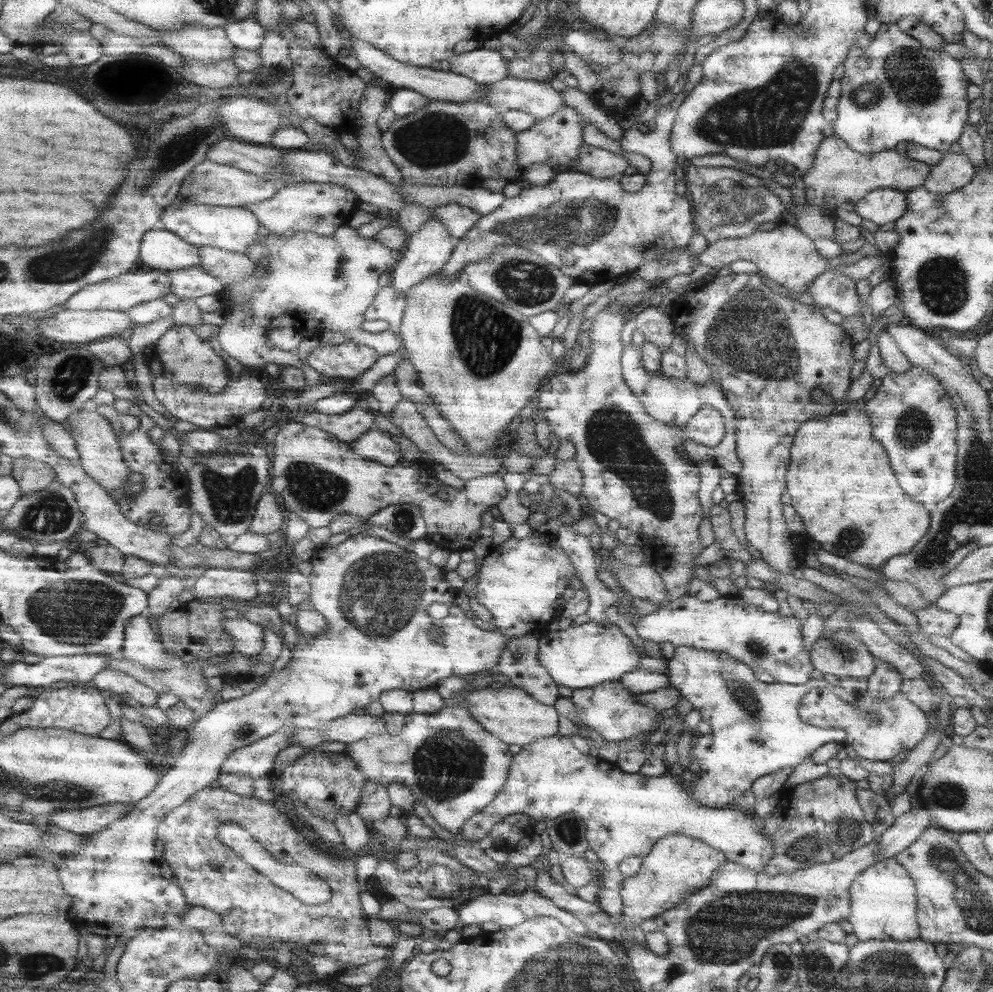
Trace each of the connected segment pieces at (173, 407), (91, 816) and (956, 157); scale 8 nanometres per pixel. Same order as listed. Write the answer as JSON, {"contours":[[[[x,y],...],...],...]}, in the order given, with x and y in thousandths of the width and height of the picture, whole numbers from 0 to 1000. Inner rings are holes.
{"contours":[[[[250,373],[244,374],[241,382],[230,383],[230,389],[224,398],[209,398],[203,392],[197,392],[192,388],[183,388],[169,381],[166,376],[156,382],[156,396],[162,407],[166,409],[168,415],[178,422],[188,423],[205,432],[232,430],[239,427],[246,419],[254,415],[260,415],[269,404],[273,397],[274,386],[266,387],[265,383],[254,379]]],[[[109,810],[107,813],[93,814],[88,816],[64,816],[48,822],[49,829],[54,833],[63,835],[81,842],[94,842],[102,837],[108,836],[114,829],[122,828],[137,810]]],[[[959,154],[949,157],[949,162],[937,168],[935,180],[931,190],[935,194],[950,197],[965,192],[969,186],[975,185],[983,176],[983,169],[971,154]]]]}

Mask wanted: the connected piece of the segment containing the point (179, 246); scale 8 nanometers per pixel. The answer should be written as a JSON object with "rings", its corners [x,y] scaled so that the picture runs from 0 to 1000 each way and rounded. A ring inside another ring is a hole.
{"rings":[[[157,230],[144,243],[142,263],[160,273],[185,272],[203,268],[201,250],[175,234]]]}

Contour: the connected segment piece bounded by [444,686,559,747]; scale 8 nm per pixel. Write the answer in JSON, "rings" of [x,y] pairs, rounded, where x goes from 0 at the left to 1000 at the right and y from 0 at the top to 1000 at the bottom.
{"rings":[[[490,692],[471,699],[467,704],[453,703],[447,706],[452,713],[461,709],[469,709],[475,722],[479,724],[479,728],[482,728],[487,736],[498,741],[499,744],[512,749],[514,753],[527,753],[540,748],[543,744],[562,740],[563,721],[560,715],[536,704],[530,696],[522,693],[507,692],[502,695]]]}

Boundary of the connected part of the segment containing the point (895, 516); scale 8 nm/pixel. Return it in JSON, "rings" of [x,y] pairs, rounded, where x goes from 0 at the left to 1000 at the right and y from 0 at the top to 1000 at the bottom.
{"rings":[[[866,408],[842,419],[808,427],[799,442],[795,459],[791,496],[796,498],[797,508],[808,522],[811,536],[828,554],[884,575],[894,564],[916,556],[934,537],[936,514],[906,494],[894,460],[878,442],[876,424]]]}

